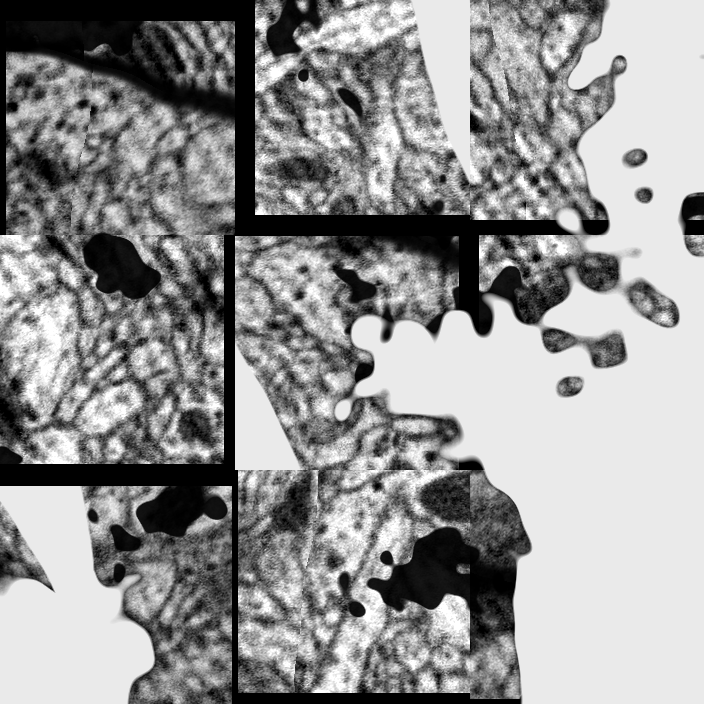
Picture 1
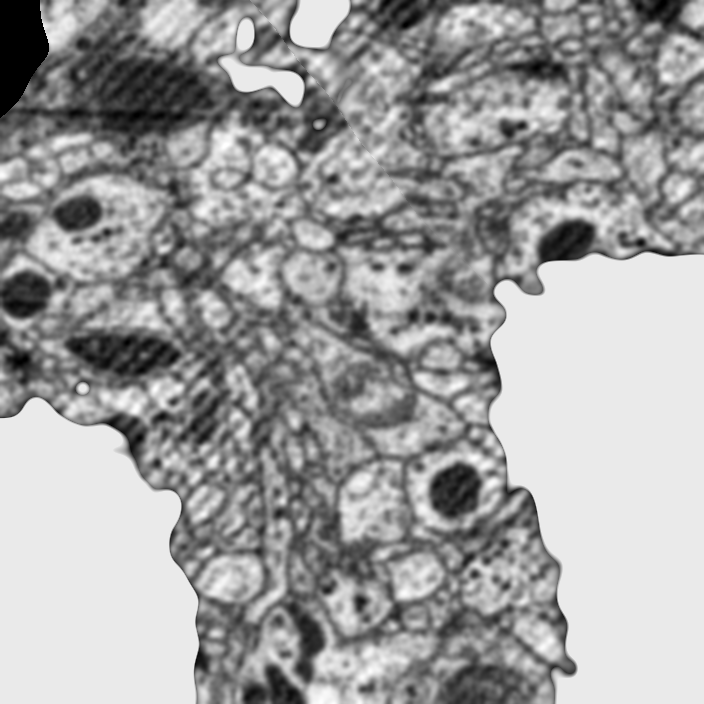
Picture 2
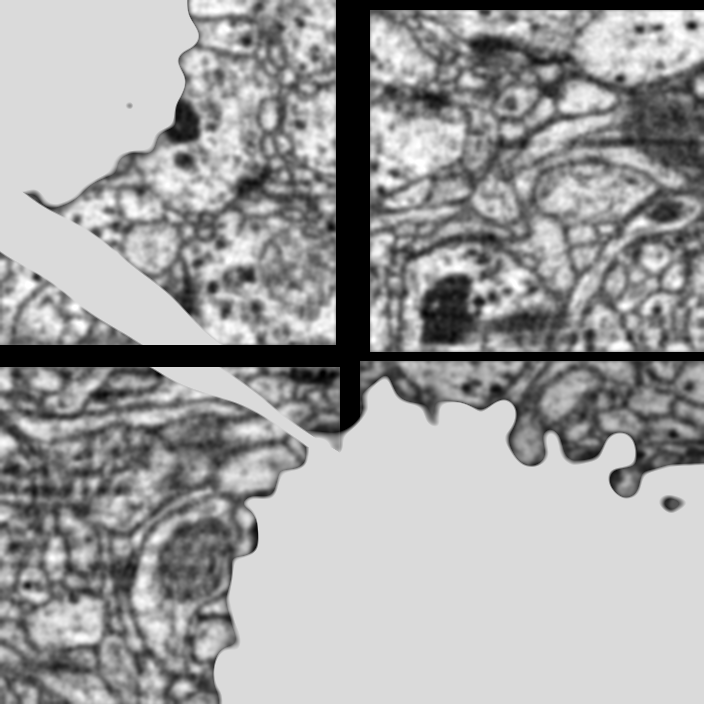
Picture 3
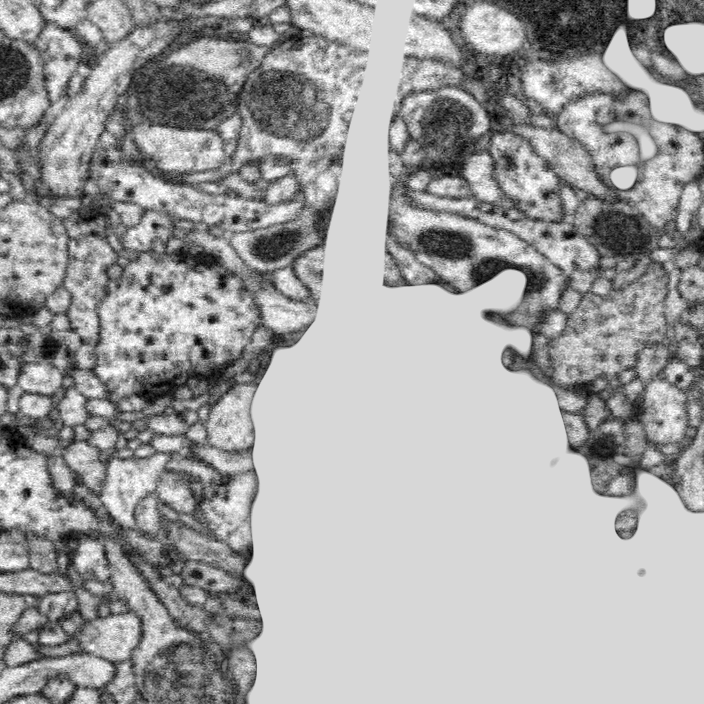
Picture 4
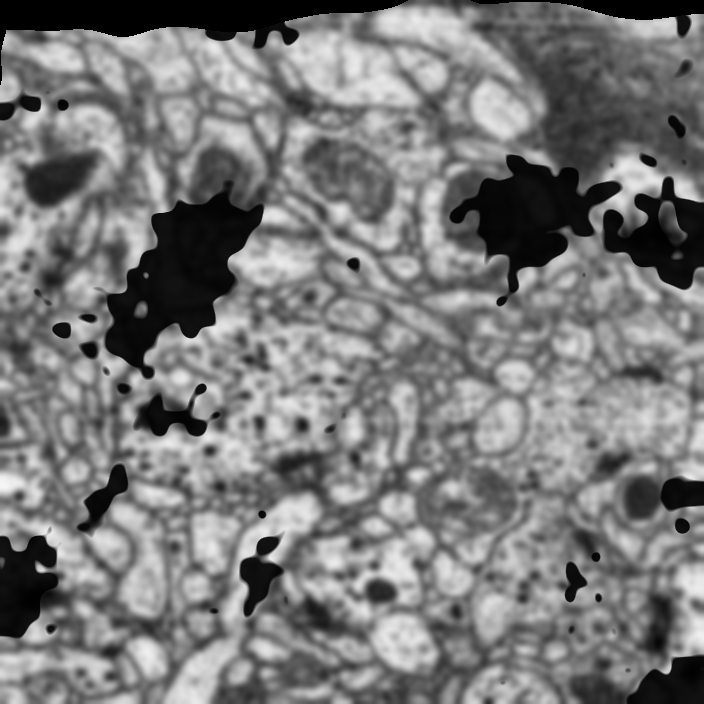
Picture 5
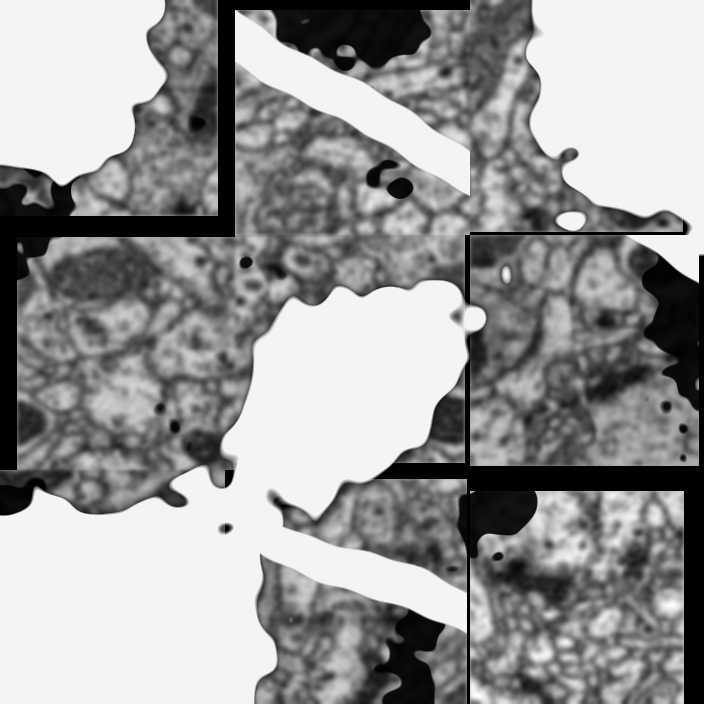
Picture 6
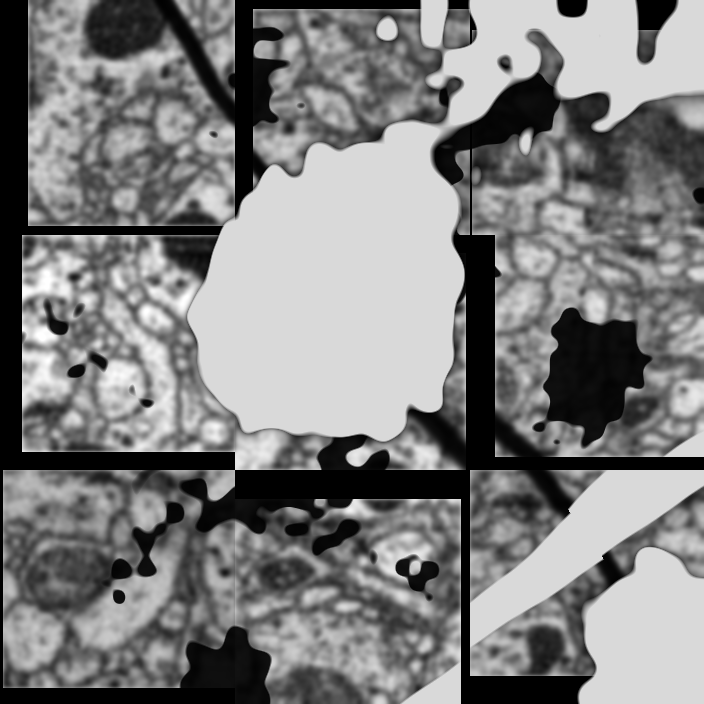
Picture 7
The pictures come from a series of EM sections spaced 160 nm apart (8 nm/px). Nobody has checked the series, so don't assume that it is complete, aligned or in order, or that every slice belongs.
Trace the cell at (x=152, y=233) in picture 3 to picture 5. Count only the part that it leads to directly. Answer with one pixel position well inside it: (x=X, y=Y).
(x=499, y=430)

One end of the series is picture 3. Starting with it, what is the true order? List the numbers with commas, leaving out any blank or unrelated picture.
3, 2, 1, 7, 5, 4, 6

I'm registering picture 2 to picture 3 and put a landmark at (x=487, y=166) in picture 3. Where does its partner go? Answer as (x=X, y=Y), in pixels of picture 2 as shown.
(x=597, y=115)

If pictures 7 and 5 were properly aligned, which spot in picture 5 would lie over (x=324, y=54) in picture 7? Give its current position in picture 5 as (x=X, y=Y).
(x=296, y=141)

